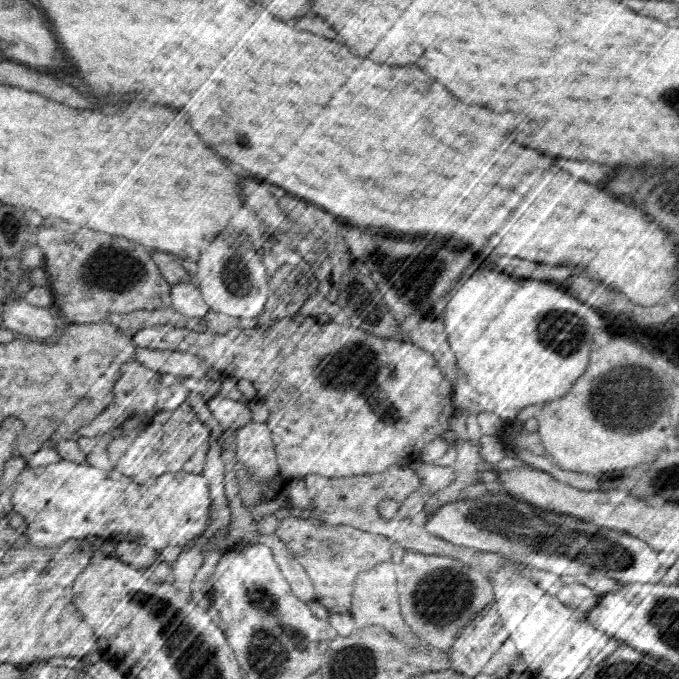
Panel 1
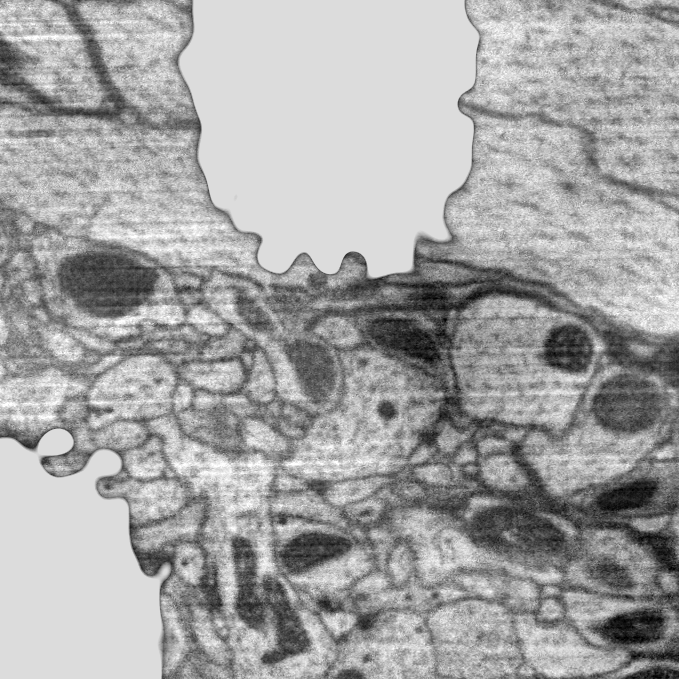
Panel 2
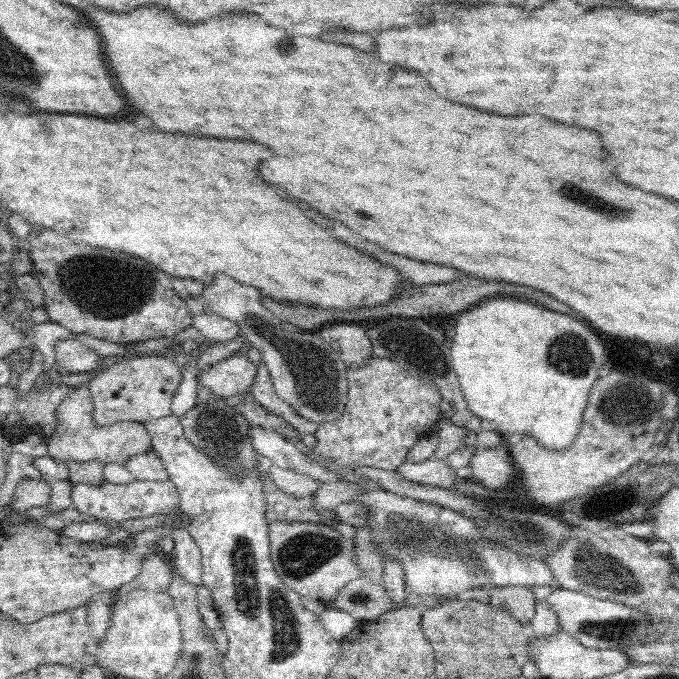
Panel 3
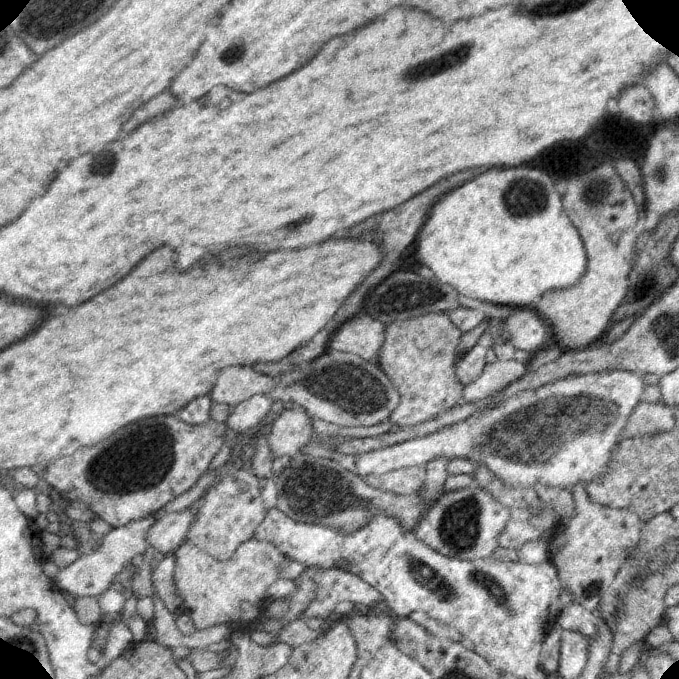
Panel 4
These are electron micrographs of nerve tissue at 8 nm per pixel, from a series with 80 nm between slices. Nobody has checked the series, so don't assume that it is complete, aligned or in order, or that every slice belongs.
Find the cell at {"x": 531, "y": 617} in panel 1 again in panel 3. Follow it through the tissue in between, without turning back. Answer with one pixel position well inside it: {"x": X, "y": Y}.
{"x": 562, "y": 658}

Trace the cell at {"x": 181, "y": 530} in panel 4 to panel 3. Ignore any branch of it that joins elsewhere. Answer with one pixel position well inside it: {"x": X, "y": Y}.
{"x": 71, "y": 354}

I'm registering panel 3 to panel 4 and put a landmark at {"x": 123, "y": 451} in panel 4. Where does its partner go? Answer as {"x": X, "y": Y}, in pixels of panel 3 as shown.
{"x": 105, "y": 273}

